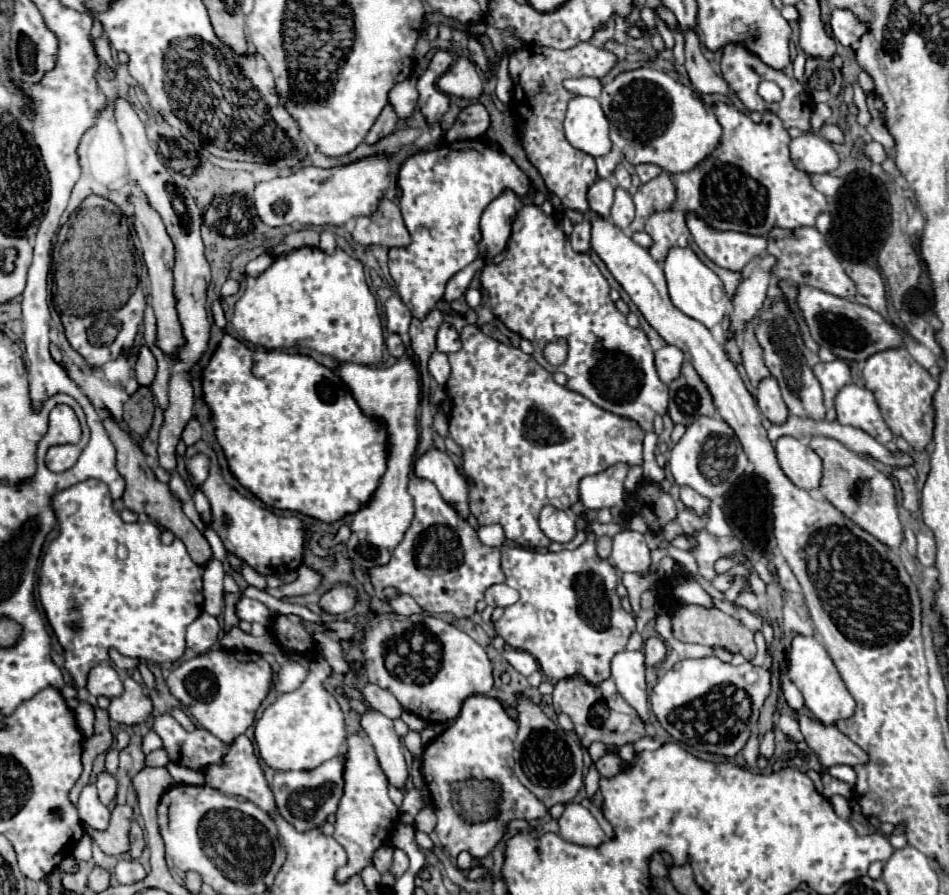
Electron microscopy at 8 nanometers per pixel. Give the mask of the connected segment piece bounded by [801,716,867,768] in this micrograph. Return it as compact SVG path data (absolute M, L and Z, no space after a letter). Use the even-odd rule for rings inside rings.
M801 716L801 734L825 768L835 764L855 766L867 760L867 754L833 724L823 724L819 720Z

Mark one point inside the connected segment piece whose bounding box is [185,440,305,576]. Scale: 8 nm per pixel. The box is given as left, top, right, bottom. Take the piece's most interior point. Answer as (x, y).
(272, 545)

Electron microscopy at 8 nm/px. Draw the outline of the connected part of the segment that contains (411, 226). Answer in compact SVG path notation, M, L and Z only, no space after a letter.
M461 140L461 142L451 142L445 146L437 146L437 148L423 150L409 156L399 170L397 184L401 190L399 208L401 208L405 226L411 234L411 244L407 248L389 250L389 272L397 284L403 304L413 312L413 316L423 318L427 316L427 312L435 308L437 300L443 298L447 280L455 272L463 270L467 264L475 262L475 258L479 256L477 252L477 244L481 240L479 224L483 210L487 208L489 202L501 196L507 188L511 188L511 192L515 192L519 200L527 198L529 178L503 150L491 148L483 144L481 140Z

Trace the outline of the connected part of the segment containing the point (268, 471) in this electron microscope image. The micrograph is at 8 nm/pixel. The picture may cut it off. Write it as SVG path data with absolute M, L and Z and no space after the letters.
M223 336L221 344L217 346L215 354L211 356L209 364L203 370L201 388L203 388L203 400L213 414L215 436L217 436L217 442L221 444L221 448L225 452L231 474L239 480L239 484L245 490L249 490L253 496L257 496L263 504L267 504L271 508L279 508L279 510L301 512L301 514L313 516L321 522L335 522L335 520L343 518L345 514L359 510L373 496L373 492L379 484L379 478L385 472L385 458L387 458L385 430L377 420L371 420L361 412L361 408L353 400L349 388L343 384L343 380L333 370L317 364L313 358L303 356L303 354L287 354L287 352L279 352L279 350L251 350L241 340L237 340L233 336Z

